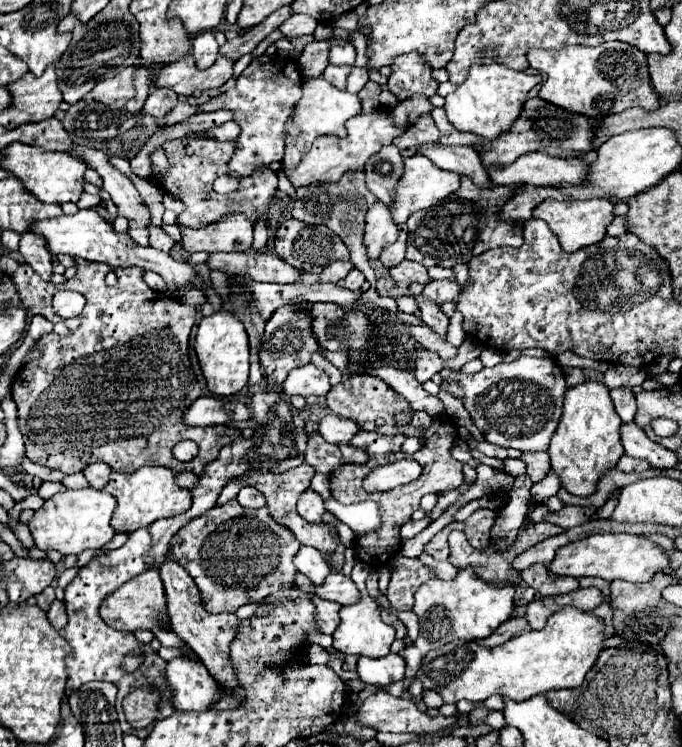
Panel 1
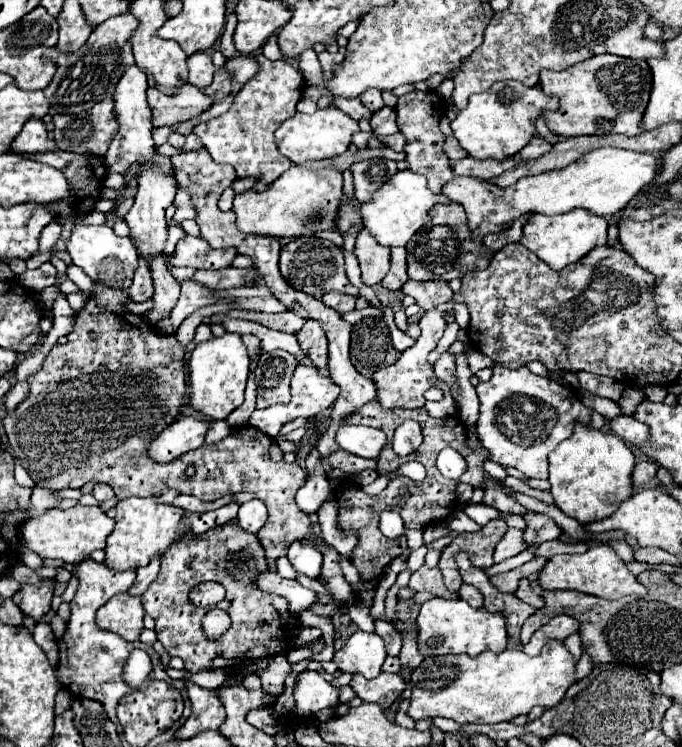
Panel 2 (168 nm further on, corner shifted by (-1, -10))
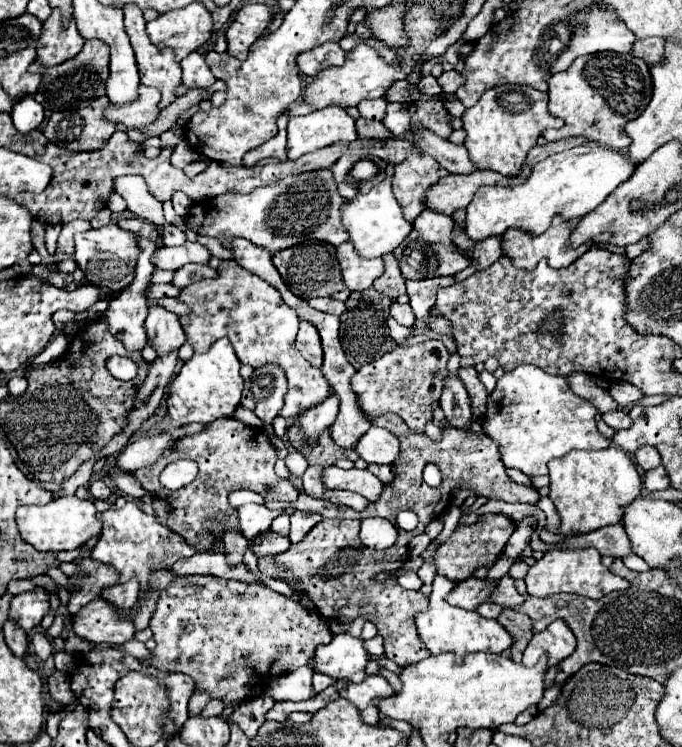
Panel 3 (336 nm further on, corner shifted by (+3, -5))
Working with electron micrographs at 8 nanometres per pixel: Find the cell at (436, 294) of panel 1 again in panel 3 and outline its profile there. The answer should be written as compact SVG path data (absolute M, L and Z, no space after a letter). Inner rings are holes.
M438 339L422 341L414 347L394 349L384 357L364 365L356 371L352 379L352 387L358 395L358 403L362 403L362 411L366 411L368 419L376 419L382 413L396 413L400 415L410 429L424 431L424 423L432 419L432 401L440 399L442 381L448 375L446 361L450 351Z

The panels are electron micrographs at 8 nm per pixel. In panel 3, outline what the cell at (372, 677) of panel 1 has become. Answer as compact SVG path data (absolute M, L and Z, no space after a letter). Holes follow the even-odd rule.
M368 675L362 683L338 679L336 689L338 689L340 697L350 699L350 703L354 703L358 707L362 719L370 725L376 725L380 721L374 699L384 699L394 695L392 685L382 675Z

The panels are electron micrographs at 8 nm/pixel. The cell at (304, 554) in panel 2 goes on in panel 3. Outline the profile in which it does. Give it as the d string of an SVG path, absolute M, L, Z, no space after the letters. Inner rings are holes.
M296 511L292 517L290 517L290 543L294 545L294 543L300 543L306 535L308 535L308 531L316 525L316 523L320 523L320 515L316 515L316 513L302 513L302 511Z

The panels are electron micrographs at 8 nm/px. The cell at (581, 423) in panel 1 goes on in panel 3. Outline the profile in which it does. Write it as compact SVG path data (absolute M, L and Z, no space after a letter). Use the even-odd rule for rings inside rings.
M620 447L600 451L570 451L548 463L550 469L550 499L562 519L558 533L590 533L604 525L614 525L622 519L622 505L640 495L642 479L628 453Z

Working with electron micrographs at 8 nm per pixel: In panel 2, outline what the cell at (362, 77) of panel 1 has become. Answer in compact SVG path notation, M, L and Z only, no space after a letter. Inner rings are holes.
M366 90L366 94L362 94L360 100L370 112L378 112L385 106L382 96L380 96L380 90Z

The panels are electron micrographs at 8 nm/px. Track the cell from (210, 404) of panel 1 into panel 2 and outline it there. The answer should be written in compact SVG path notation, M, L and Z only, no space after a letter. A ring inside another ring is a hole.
M194 416L180 418L164 428L150 444L148 456L158 464L168 464L178 456L198 448L204 444L204 436L208 432L208 422L198 420Z

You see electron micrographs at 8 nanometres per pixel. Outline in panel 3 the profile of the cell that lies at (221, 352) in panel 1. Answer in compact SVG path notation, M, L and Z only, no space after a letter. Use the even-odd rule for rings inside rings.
M226 337L212 343L206 353L194 353L174 377L168 397L168 413L180 425L200 421L204 425L220 417L230 417L240 403L244 379L240 375L240 359Z

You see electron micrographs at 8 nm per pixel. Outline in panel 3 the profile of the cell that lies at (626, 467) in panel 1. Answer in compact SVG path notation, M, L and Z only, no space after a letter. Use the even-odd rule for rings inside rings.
M642 447L634 453L634 459L636 463L644 469L644 471L650 471L650 469L656 469L660 467L660 455L654 447Z

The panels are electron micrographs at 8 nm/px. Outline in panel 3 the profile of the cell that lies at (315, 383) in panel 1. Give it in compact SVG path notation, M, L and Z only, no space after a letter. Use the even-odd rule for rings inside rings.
M234 259L222 261L218 273L218 279L198 281L180 295L180 299L192 307L192 313L180 317L180 321L194 351L208 351L210 343L220 337L228 337L242 363L260 367L262 361L276 361L282 365L288 379L288 393L284 399L286 403L278 415L288 421L330 397L332 391L328 379L320 369L314 369L294 347L300 319L296 311L282 301L278 291L258 275L242 269L238 263L234 263Z

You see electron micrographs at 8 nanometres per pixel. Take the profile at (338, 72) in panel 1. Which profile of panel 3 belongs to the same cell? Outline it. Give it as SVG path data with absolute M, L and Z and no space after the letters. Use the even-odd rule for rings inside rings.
M358 117L356 127L358 127L358 133L360 133L360 139L386 139L386 137L392 137L390 131L380 121L368 121L366 117Z

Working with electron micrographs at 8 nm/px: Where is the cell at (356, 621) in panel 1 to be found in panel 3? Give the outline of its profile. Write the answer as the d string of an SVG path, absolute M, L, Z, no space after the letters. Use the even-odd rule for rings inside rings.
M350 633L336 635L332 643L318 647L314 659L316 671L334 679L346 677L354 683L360 683L366 677L368 651L364 649L362 637L352 637Z

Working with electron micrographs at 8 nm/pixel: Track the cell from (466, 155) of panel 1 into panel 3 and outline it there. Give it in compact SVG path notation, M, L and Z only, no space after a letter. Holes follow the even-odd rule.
M586 143L568 151L550 155L536 163L530 177L516 187L480 187L466 207L466 233L474 241L482 241L492 235L504 235L508 227L526 229L530 233L542 233L550 227L552 217L562 213L566 221L576 221L592 209L596 209L618 185L628 181L636 171L636 163L618 149Z

